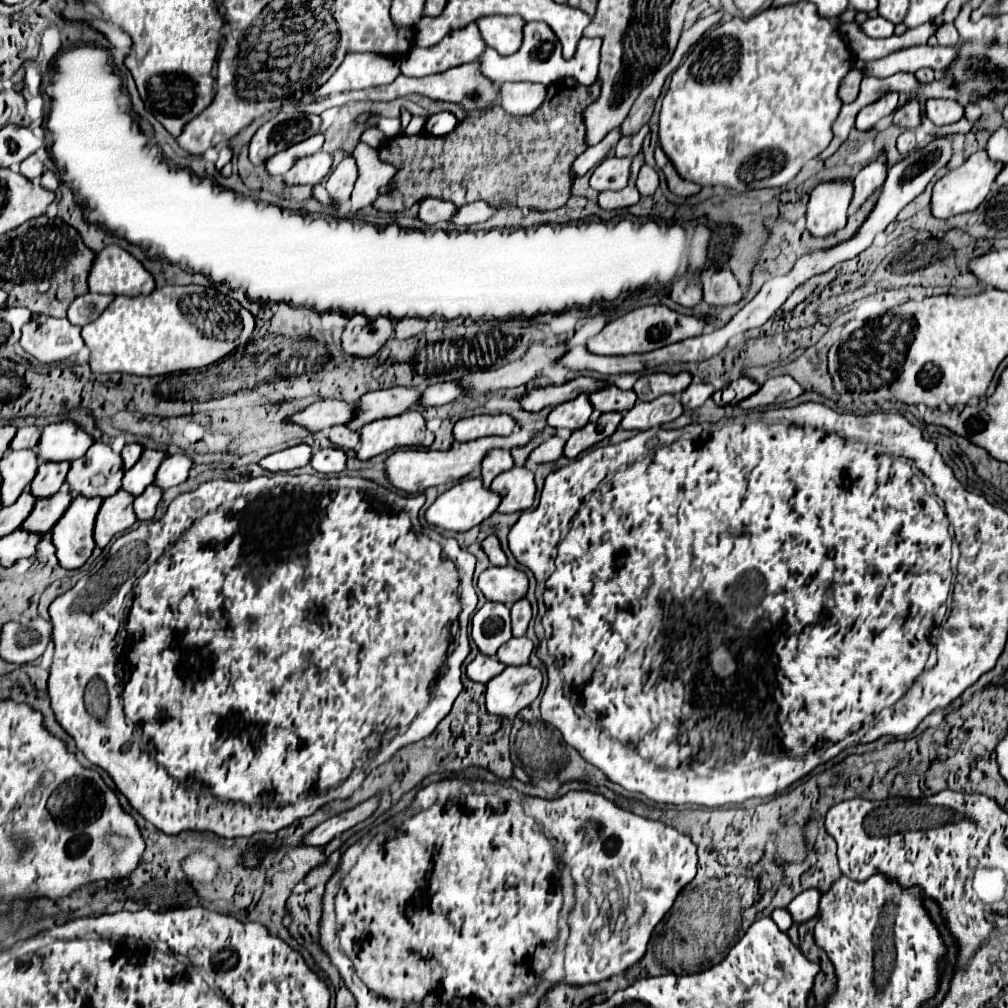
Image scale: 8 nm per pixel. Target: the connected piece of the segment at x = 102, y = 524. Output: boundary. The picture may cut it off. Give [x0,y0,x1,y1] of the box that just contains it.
[93,490,137,548]

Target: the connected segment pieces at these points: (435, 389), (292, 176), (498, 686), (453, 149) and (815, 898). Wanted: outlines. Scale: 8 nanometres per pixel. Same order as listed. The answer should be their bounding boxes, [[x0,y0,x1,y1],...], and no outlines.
[[421,382,463,406],[285,152,333,184],[487,666,541,718],[373,78,601,212],[787,890,821,924]]

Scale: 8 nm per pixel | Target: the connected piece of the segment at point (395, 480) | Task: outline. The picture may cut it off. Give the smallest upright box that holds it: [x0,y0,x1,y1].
[385,430,537,494]

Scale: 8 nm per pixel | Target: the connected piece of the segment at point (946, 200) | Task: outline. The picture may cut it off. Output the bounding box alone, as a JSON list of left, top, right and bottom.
[931,150,1005,218]

